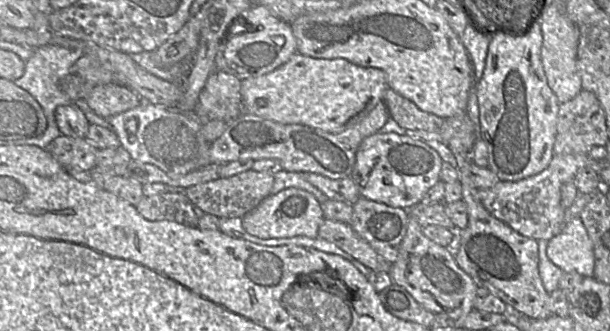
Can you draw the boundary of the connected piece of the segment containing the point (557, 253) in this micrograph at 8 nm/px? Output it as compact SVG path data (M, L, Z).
M579 217L566 221L561 231L548 241L546 255L564 273L594 276L593 243Z

